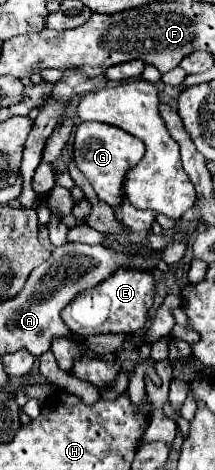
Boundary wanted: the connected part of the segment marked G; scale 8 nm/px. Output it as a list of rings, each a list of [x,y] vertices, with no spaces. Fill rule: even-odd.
[[[79,123],[75,129],[75,163],[83,171],[83,175],[89,179],[93,185],[97,197],[105,201],[111,207],[117,207],[123,197],[121,197],[121,183],[125,179],[125,173],[135,167],[141,157],[145,155],[145,145],[141,139],[133,137],[131,133],[107,125],[107,123]]]

